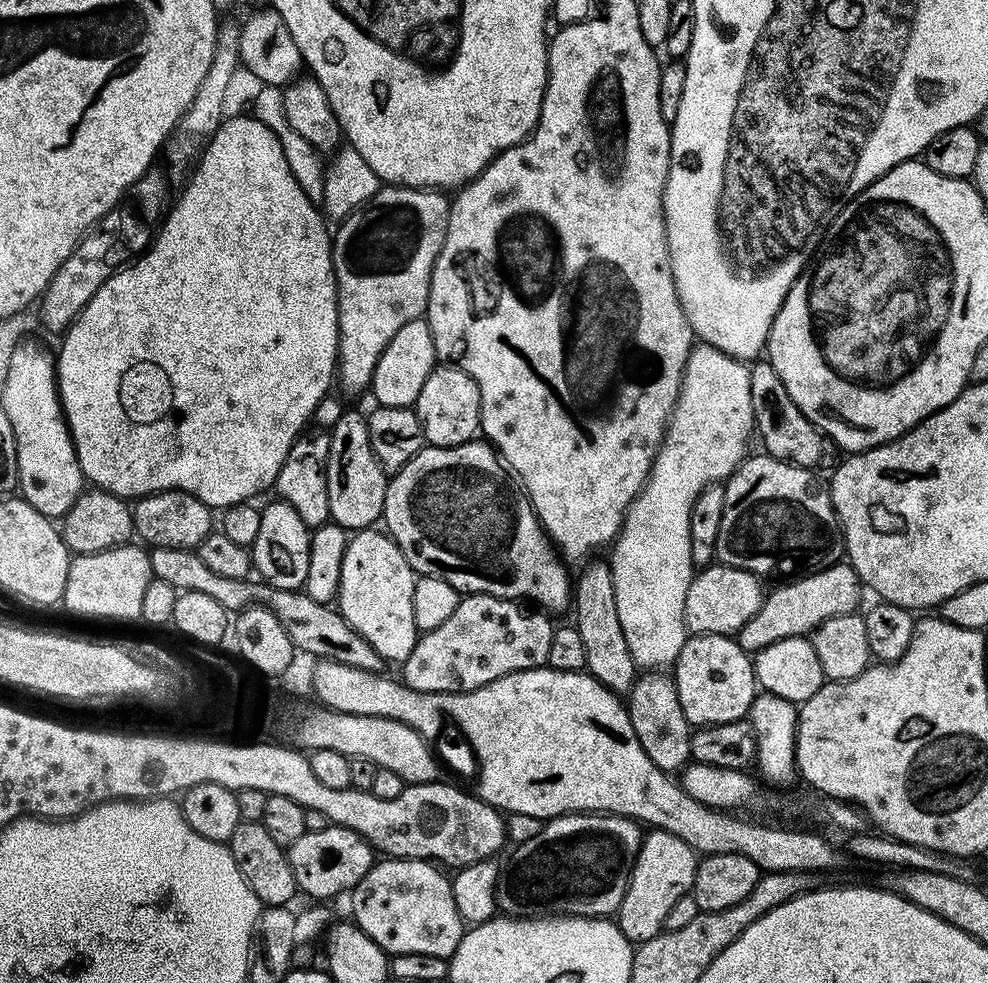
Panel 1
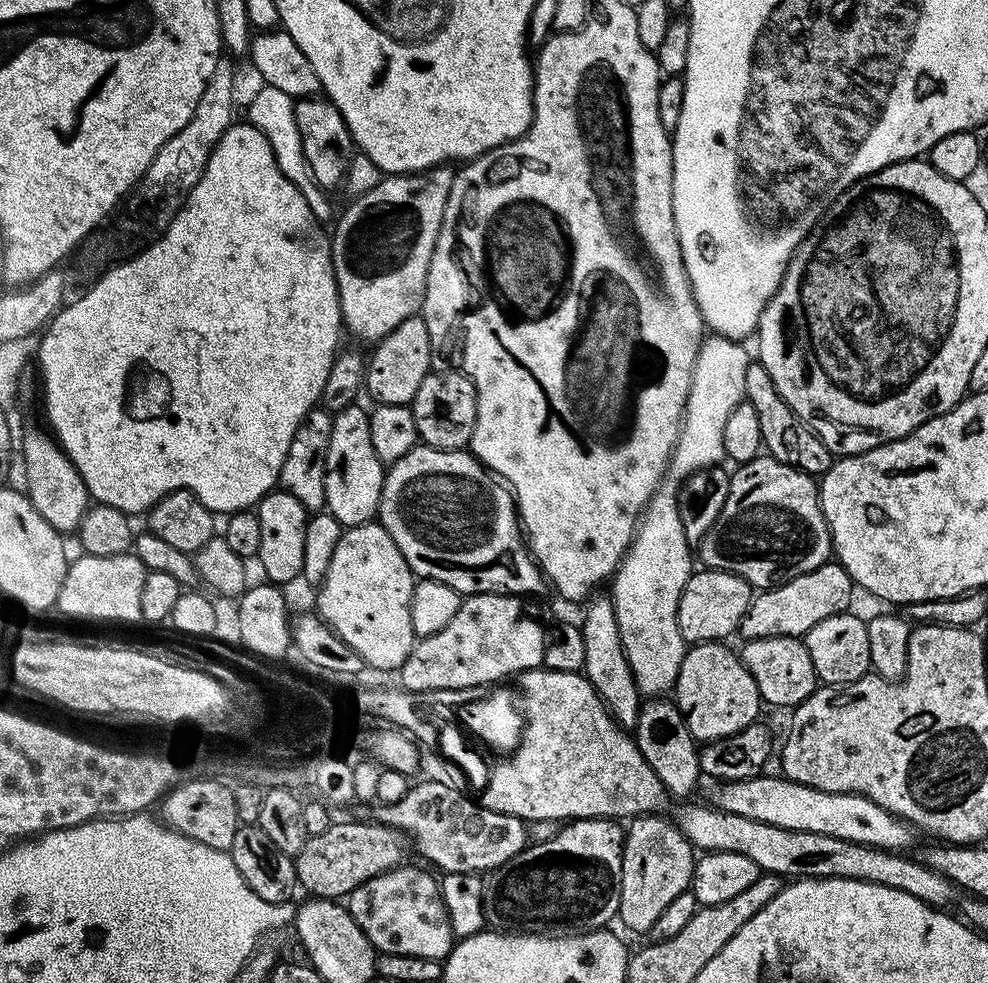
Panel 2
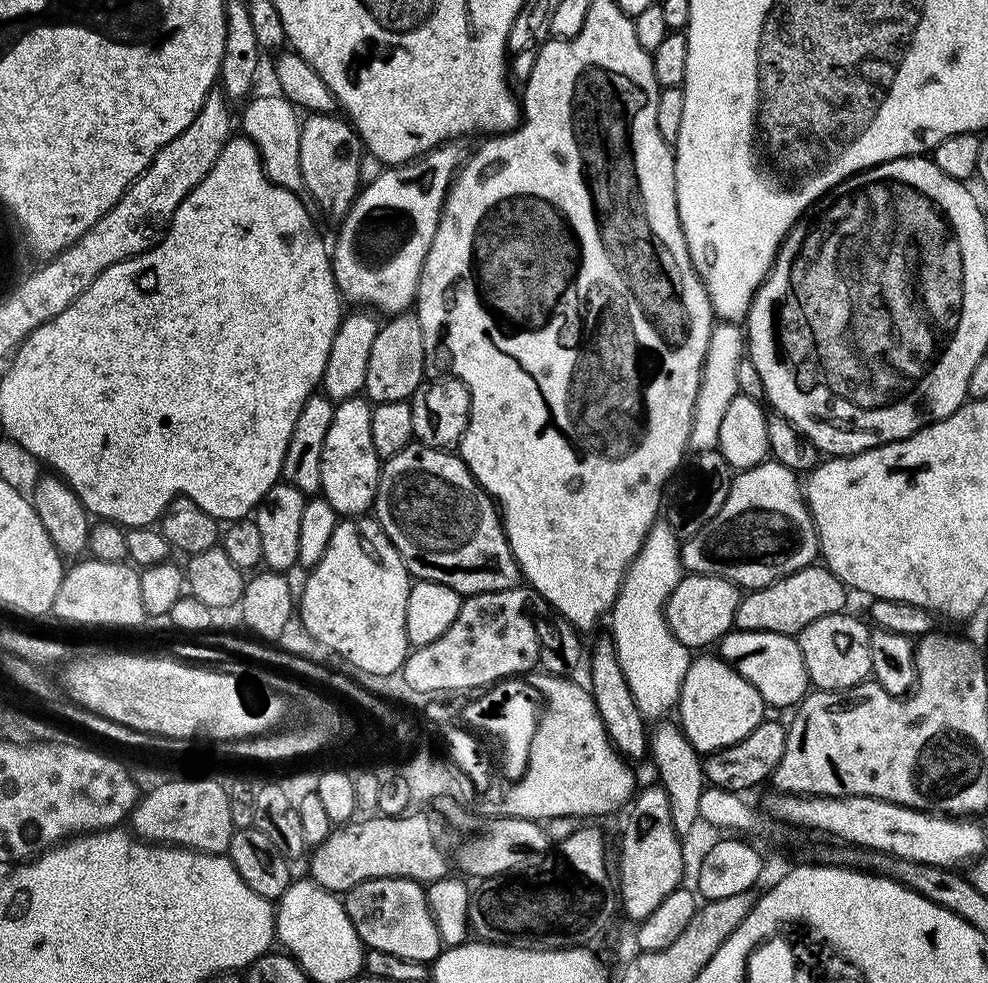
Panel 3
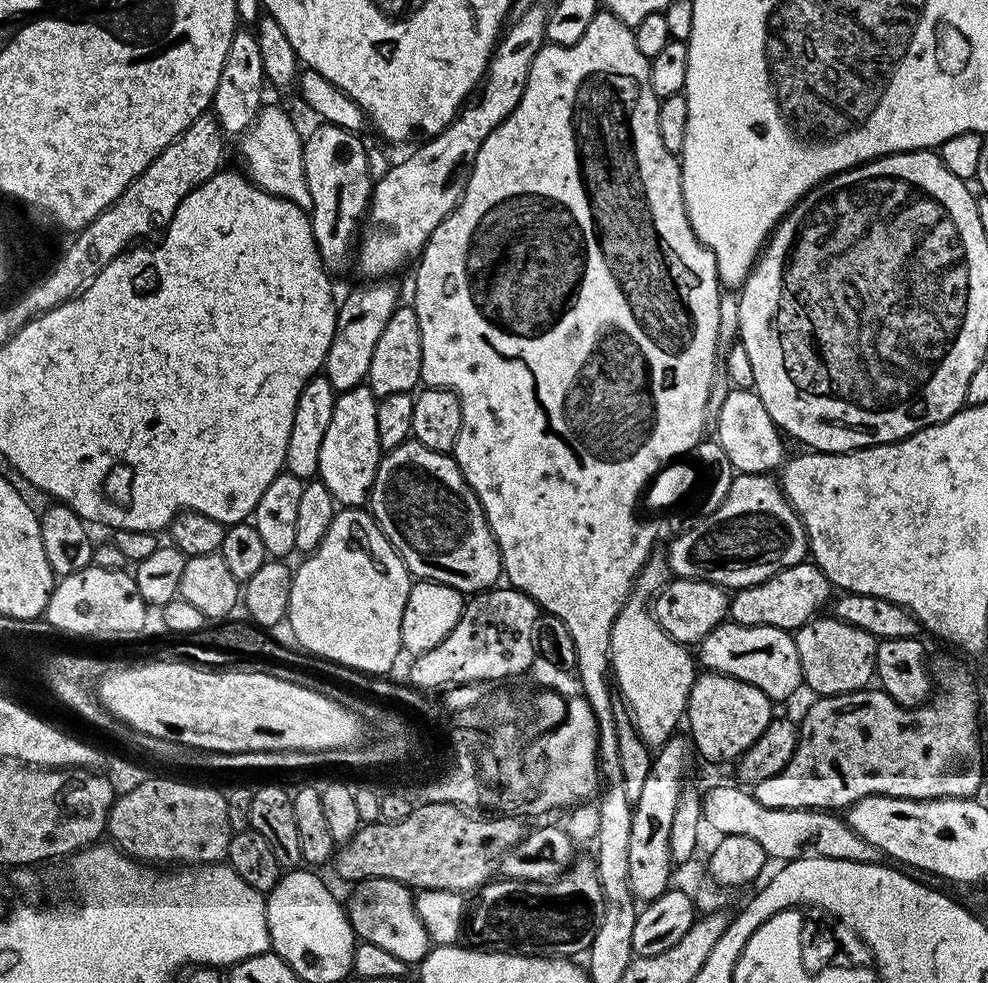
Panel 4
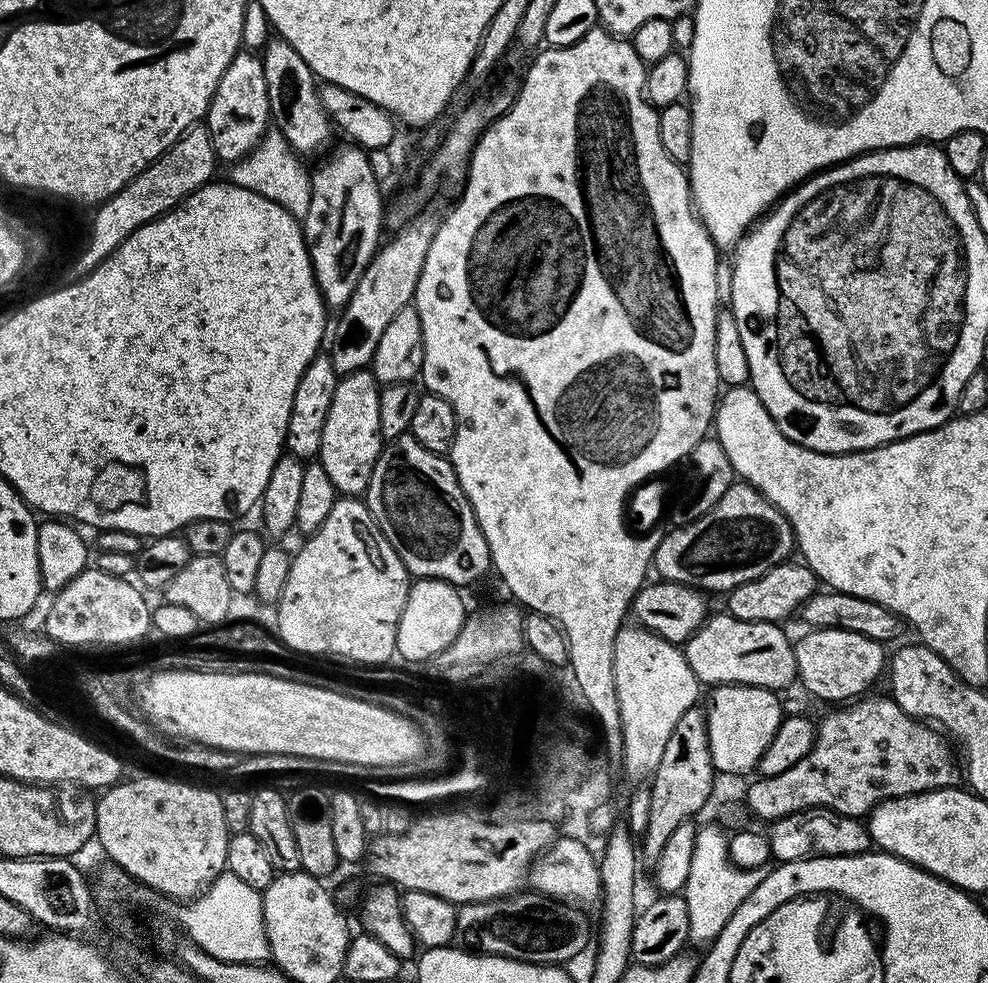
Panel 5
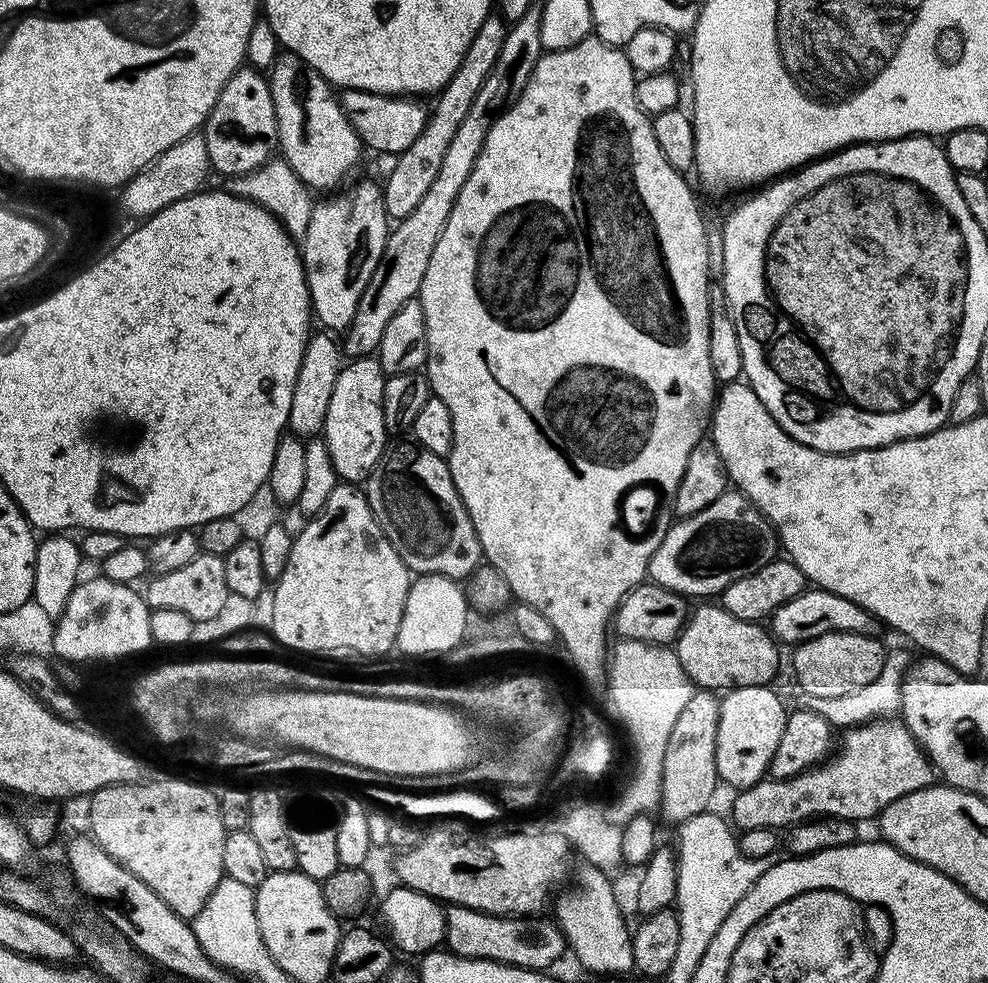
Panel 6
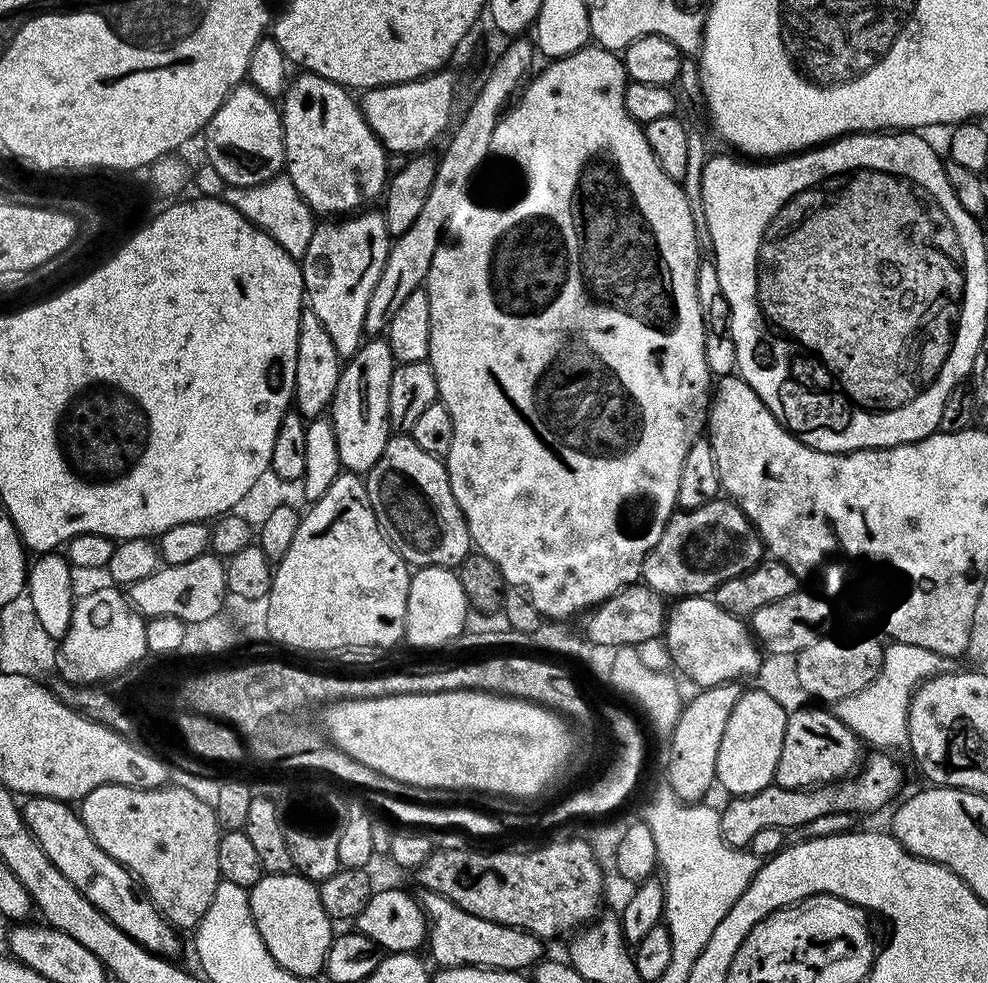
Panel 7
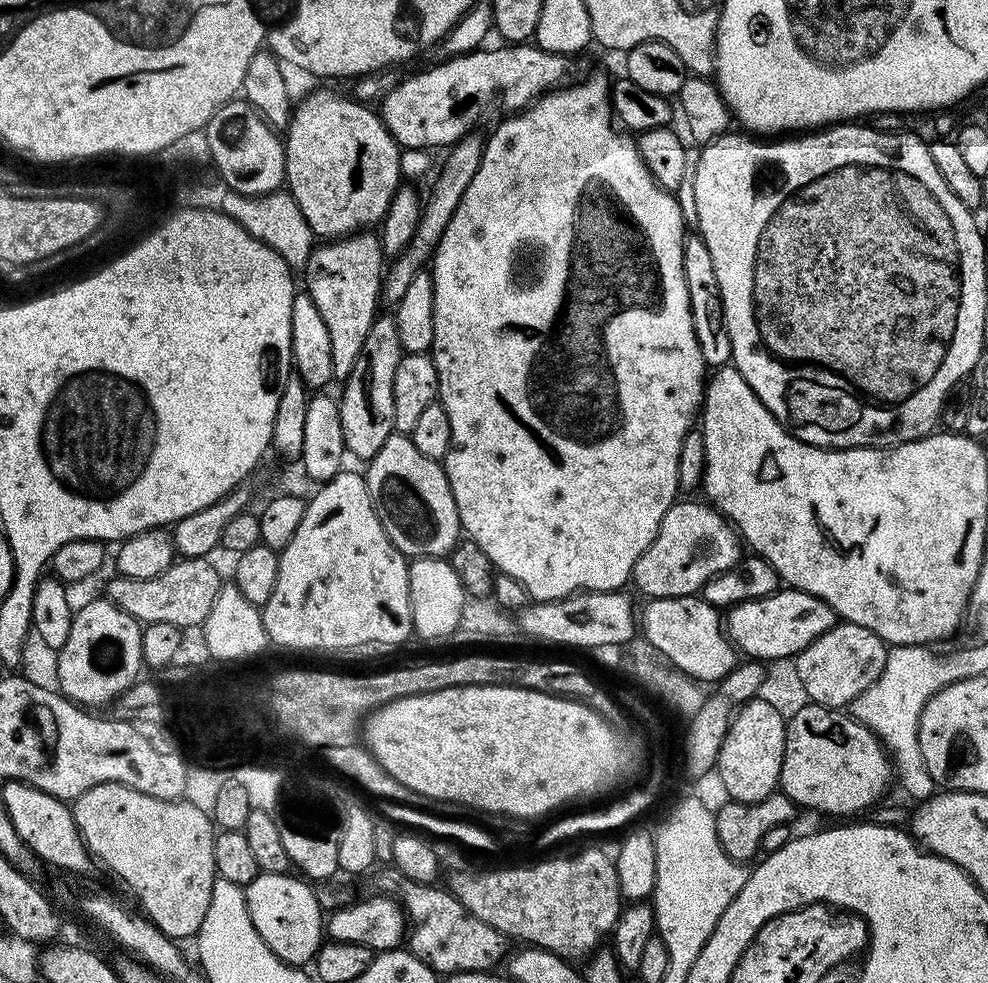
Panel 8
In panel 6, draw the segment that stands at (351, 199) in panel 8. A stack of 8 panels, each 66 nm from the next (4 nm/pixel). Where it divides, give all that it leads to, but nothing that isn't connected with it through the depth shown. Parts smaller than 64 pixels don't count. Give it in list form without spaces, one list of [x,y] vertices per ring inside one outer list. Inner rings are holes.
[[[287,50],[276,57],[267,78],[278,122],[279,155],[309,190],[328,194],[339,189],[345,183],[343,180],[359,166],[362,145],[342,110],[333,85],[318,74],[318,70]]]

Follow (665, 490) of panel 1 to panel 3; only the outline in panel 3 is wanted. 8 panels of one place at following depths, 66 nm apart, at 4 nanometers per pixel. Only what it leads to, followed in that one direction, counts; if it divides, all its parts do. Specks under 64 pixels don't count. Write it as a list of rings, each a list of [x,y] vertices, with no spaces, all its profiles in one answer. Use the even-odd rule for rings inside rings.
[[[720,322],[710,334],[710,346],[706,350],[704,370],[700,379],[700,389],[696,399],[696,409],[692,419],[689,445],[696,450],[712,450],[720,443],[722,418],[730,407],[730,402],[738,395],[738,366],[746,358],[746,332],[739,323]],[[667,522],[653,524],[624,575],[610,613],[610,637],[616,648],[618,664],[638,710],[648,722],[667,717],[664,715],[679,705],[682,678],[686,678],[686,670],[692,661],[689,648],[674,638],[664,613],[666,602],[682,575],[680,545],[676,532]]]

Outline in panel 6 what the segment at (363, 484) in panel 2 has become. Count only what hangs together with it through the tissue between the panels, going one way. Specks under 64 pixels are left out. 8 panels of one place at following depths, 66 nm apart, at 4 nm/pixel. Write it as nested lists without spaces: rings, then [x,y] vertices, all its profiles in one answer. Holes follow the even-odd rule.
[[[370,355],[349,359],[340,369],[338,382],[334,382],[334,394],[330,394],[330,410],[326,410],[322,439],[330,450],[330,462],[334,462],[334,470],[341,481],[355,485],[367,481],[389,443],[390,434],[382,414],[385,379],[379,359]]]

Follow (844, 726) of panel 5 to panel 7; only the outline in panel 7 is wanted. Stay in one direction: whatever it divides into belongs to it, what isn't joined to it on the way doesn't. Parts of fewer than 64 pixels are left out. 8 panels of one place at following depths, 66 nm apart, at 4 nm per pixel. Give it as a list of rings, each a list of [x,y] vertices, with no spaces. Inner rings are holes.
[[[876,750],[872,754],[869,760],[867,757],[863,761],[862,767],[855,775],[837,780],[835,784],[822,784],[818,788],[773,786],[758,790],[758,794],[731,797],[729,804],[718,812],[718,826],[722,830],[722,838],[726,838],[730,846],[747,849],[754,834],[758,834],[758,830],[767,828],[791,830],[800,828],[803,824],[812,824],[823,816],[836,816],[839,812],[876,812],[879,808],[886,807],[888,803],[891,805],[901,795],[900,787],[904,784],[904,772],[900,769],[899,762],[892,757],[895,755],[884,750]]]

